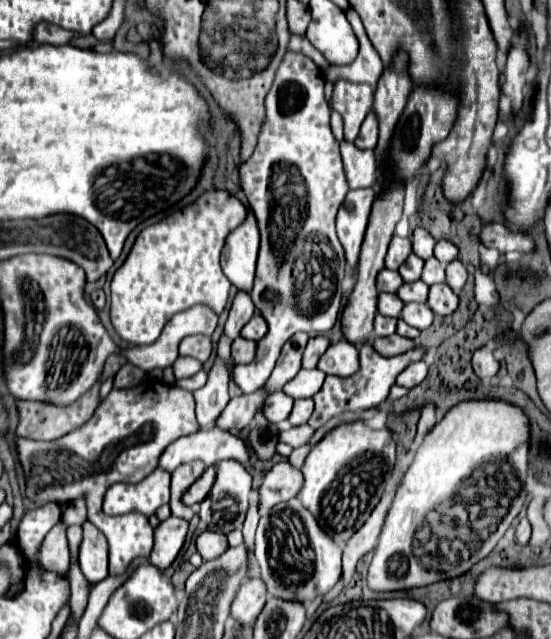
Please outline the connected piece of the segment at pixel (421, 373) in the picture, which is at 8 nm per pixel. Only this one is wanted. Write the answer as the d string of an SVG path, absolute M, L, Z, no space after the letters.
M424 360L414 362L404 372L400 372L400 376L396 378L396 384L404 386L404 388L414 388L414 386L418 386L426 378L426 374L428 374L426 362Z

